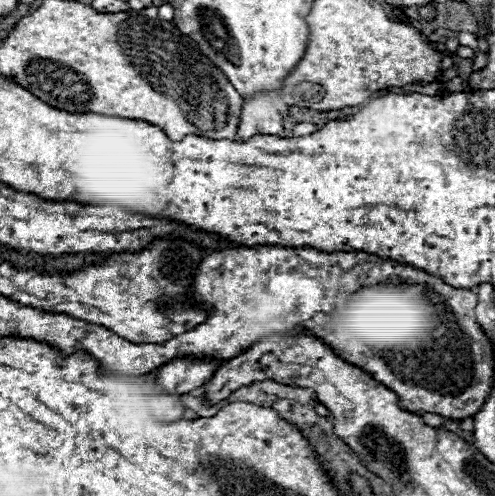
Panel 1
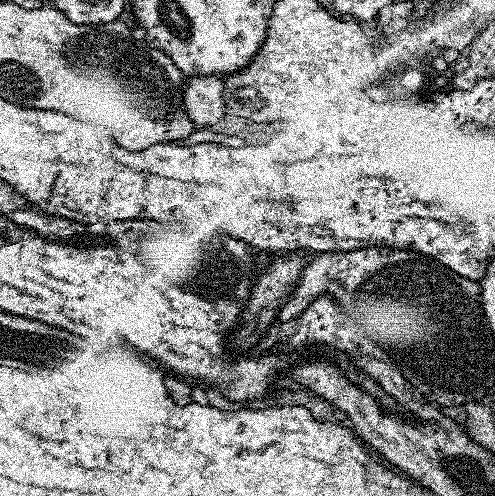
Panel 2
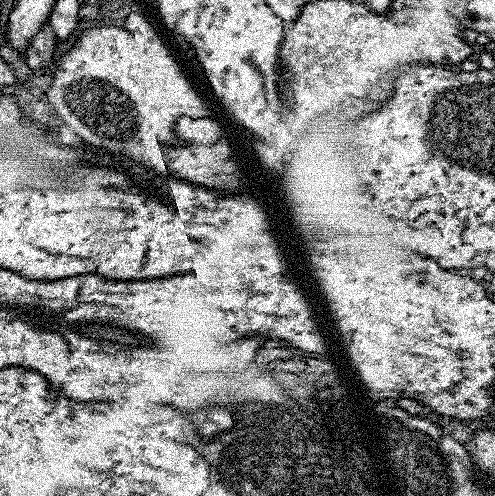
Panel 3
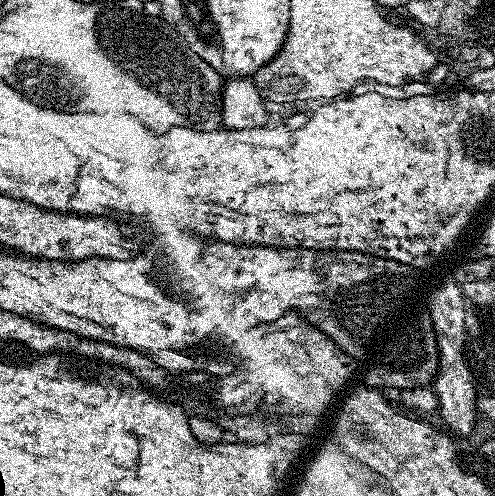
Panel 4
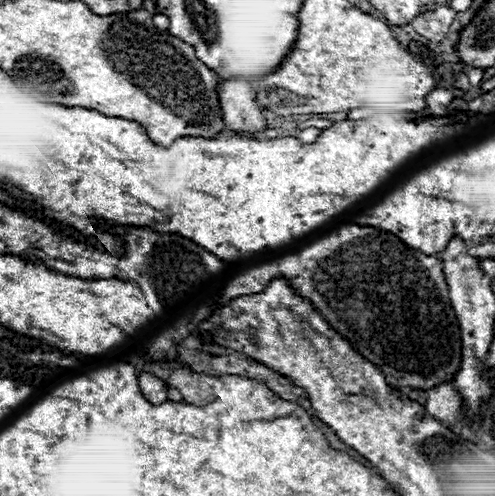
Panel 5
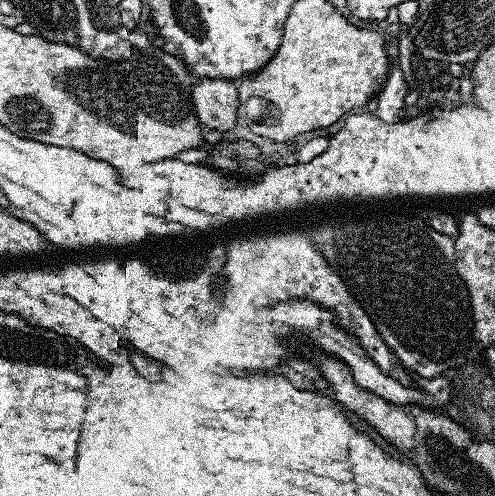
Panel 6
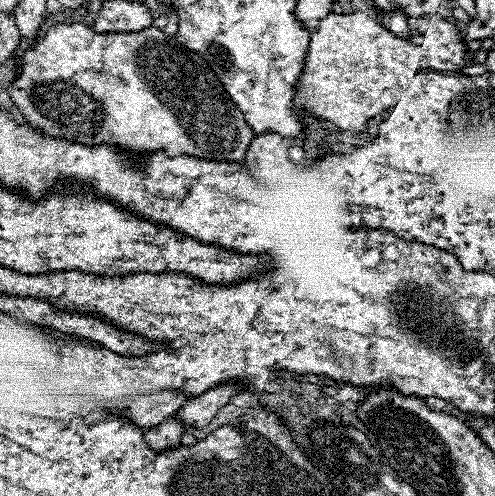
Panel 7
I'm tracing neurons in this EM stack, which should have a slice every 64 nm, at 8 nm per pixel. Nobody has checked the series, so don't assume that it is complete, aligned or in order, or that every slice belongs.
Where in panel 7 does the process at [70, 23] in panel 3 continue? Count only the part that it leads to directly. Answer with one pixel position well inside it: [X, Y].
[28, 14]

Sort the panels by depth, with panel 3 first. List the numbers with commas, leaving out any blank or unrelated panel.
3, 7, 1, 4, 5, 2, 6

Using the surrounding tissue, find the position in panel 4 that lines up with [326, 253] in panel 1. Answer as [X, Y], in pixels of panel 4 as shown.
[324, 249]

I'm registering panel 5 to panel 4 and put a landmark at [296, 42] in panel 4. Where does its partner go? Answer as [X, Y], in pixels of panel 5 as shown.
[312, 57]

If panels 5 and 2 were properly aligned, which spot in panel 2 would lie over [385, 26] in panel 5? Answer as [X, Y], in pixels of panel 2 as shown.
[357, 23]

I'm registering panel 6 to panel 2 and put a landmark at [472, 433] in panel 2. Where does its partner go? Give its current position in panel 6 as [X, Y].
[455, 408]

